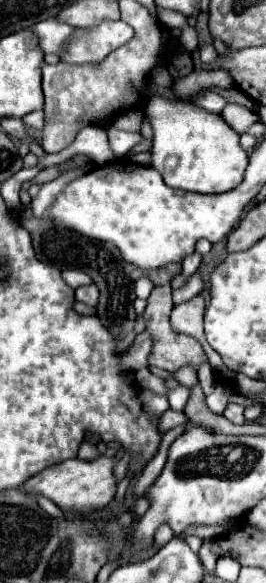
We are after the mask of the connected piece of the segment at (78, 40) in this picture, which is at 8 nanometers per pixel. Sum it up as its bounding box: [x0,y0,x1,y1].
[32,19,134,65]

